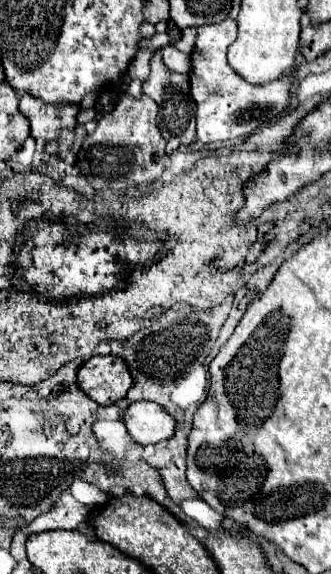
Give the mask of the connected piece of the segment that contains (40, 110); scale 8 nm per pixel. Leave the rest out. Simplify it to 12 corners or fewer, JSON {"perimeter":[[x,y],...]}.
{"perimeter":[[23,94],[19,112],[33,140],[59,140],[77,126],[79,106],[43,104]]}

